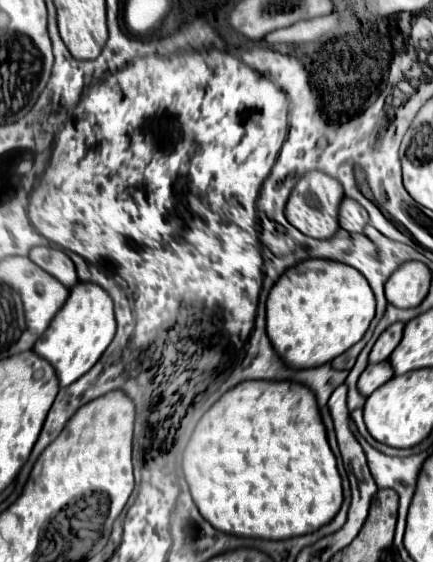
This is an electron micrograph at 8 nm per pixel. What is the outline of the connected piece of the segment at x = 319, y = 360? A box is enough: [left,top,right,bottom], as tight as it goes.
[267,259,375,369]

